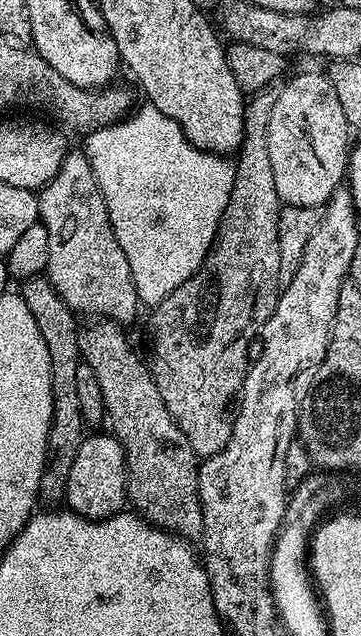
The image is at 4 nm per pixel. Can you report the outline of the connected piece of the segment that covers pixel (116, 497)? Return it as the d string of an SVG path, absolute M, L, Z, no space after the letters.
M90 433L79 444L79 452L71 463L71 476L67 476L64 505L73 513L100 520L126 509L129 493L125 483L125 449L112 433Z

